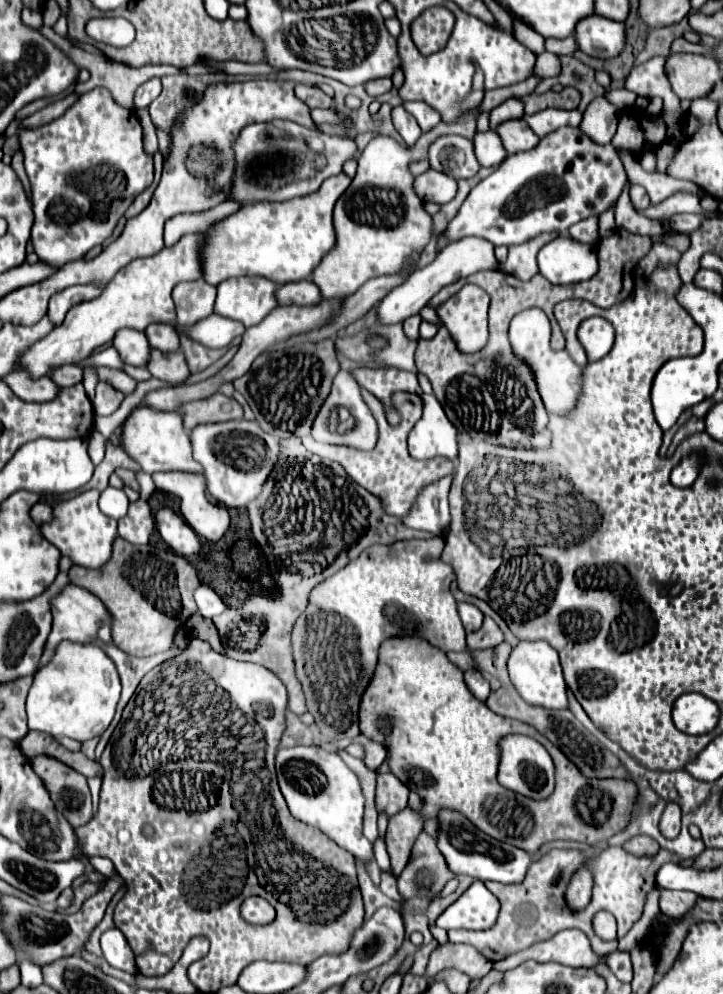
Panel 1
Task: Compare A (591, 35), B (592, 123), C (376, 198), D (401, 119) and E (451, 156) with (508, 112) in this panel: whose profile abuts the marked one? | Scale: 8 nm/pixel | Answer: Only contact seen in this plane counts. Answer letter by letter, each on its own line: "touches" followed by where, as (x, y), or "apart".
A: apart
B: apart
C: touches (502, 102)
D: apart
E: apart

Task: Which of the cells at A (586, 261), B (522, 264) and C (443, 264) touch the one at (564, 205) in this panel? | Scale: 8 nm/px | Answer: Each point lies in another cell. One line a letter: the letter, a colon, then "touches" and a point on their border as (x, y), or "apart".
A: touches (561, 235)
B: touches (531, 239)
C: touches (475, 237)

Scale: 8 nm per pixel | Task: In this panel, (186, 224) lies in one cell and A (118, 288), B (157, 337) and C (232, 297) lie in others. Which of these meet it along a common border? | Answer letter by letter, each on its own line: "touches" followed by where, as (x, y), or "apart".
A: touches (183, 235)
B: apart
C: apart

